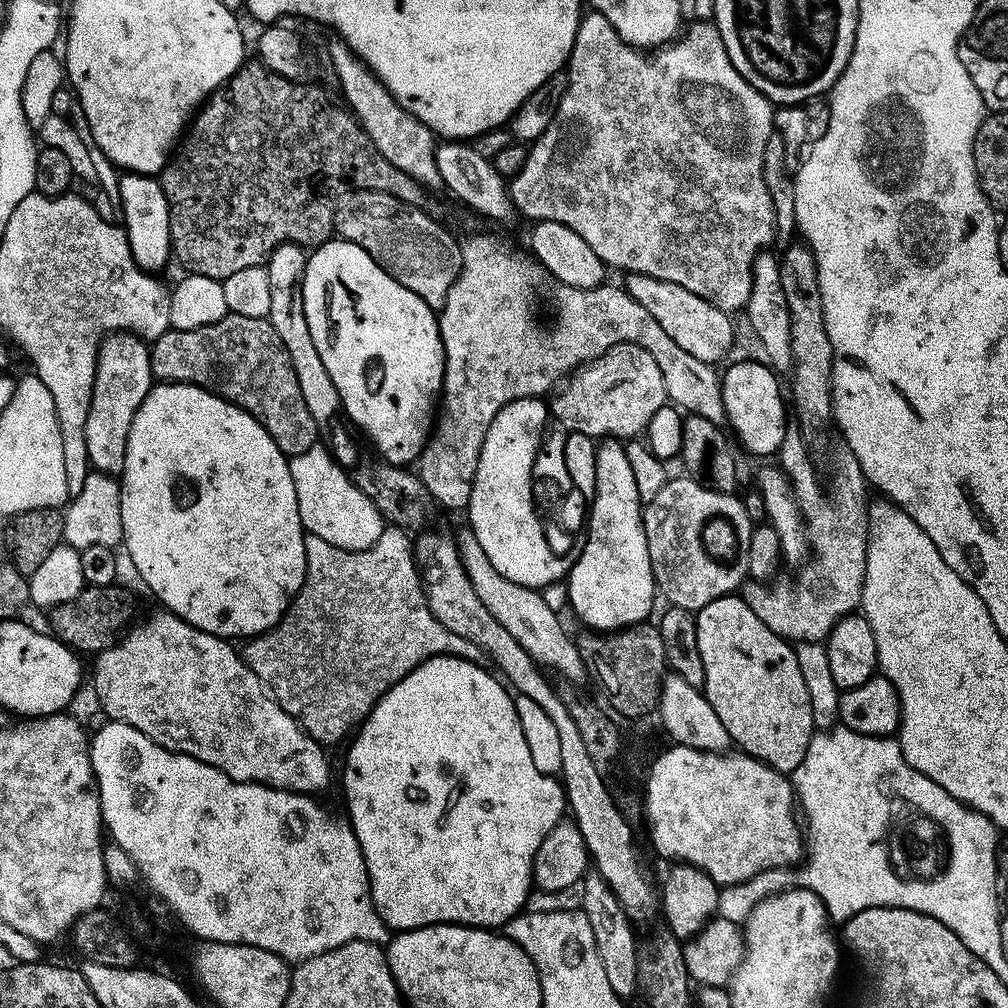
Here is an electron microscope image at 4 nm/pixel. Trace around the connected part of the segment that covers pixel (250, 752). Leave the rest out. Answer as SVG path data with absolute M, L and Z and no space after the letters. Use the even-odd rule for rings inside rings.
M159 610L153 614L149 620L133 623L125 631L123 637L116 643L109 646L105 652L99 653L95 657L96 673L92 680L96 683L96 696L100 699L100 704L104 707L104 712L109 721L121 720L124 724L134 726L142 734L146 734L155 744L161 744L163 748L169 748L172 752L180 752L184 756L192 756L195 760L206 762L215 768L221 768L231 780L237 780L243 784L265 784L268 788L281 788L283 792L302 792L305 794L320 794L324 787L333 783L332 770L333 765L328 764L324 757L325 749L317 744L278 702L274 702L272 697L265 692L264 687L258 682L258 678L250 671L244 662L243 655L231 648L229 641L223 636L215 636L209 632L198 630L194 625L187 624L180 616L167 610Z

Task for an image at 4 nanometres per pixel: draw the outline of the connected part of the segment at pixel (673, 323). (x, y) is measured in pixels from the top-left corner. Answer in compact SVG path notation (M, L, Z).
M637 272L625 275L623 279L623 287L632 295L634 302L643 306L657 320L658 326L662 326L662 330L666 330L666 334L670 334L682 350L686 350L686 354L694 354L694 358L716 366L731 350L733 317L729 313L718 310L718 306L706 302L706 298L698 298L698 294L690 294L686 286L678 286L674 282Z

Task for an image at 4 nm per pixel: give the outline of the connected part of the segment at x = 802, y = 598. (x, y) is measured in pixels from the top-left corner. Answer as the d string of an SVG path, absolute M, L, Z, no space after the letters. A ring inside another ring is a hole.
M790 424L783 436L782 446L776 453L780 470L791 482L792 492L799 504L800 513L804 517L804 525L809 532L809 545L818 548L815 556L805 563L797 572L796 580L784 580L776 584L761 581L749 581L742 588L742 598L758 618L769 626L770 630L785 640L793 643L823 643L833 626L843 616L851 615L860 605L861 591L864 588L866 572L866 546L868 545L868 483L861 470L857 456L843 440L830 454L833 464L830 472L830 492L824 492L818 482L816 470L808 454L807 439L801 434L799 425Z

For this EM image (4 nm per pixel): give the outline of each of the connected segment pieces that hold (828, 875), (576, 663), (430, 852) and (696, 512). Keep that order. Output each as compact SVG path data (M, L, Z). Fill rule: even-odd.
M843 726L817 731L812 737L810 746L806 746L806 758L802 758L802 762L796 767L795 772L791 773L790 779L799 811L806 821L806 859L799 869L801 872L797 874L795 883L799 887L808 888L814 894L818 894L833 921L847 922L854 914L867 908L909 908L915 912L932 916L936 920L944 921L944 925L966 947L973 950L981 950L980 948L985 947L985 953L983 952L985 957L1005 955L1006 949L997 942L1000 939L1002 913L1000 913L1000 904L996 901L996 880L998 881L998 839L996 840L998 829L996 823L983 816L978 810L969 808L960 800L955 800L950 794L946 794L946 790L942 790L942 786L938 786L938 782L930 782L930 778L926 778L921 772L914 770L904 761L900 745L895 739L883 736L863 736ZM896 864L908 864L908 872L904 868L896 869Z
M464 526L460 533L455 534L454 541L456 549L460 551L460 561L466 570L466 578L470 578L470 586L474 586L474 594L478 594L482 606L486 606L486 610L490 610L490 614L494 614L494 618L498 618L498 622L506 626L507 632L518 641L518 646L522 646L522 650L526 650L526 654L530 654L537 664L548 670L553 668L558 674L557 677L573 682L585 679L584 660L575 639L571 635L568 637L557 612L546 606L543 593L512 582L498 573L497 567L490 562L478 544L478 538L471 527Z
M434 656L422 662L372 707L372 712L355 733L356 741L349 746L348 757L342 760L342 766L348 772L348 800L352 800L352 820L356 820L356 832L360 832L360 840L364 840L364 852L368 852L368 880L376 884L372 889L372 897L380 900L380 916L391 929L462 924L469 928L496 930L507 925L508 921L520 915L527 905L524 903L528 900L528 891L533 891L536 852L542 846L543 839L565 815L563 783L556 776L542 774L538 766L534 766L534 761L530 758L530 746L526 746L526 738L518 722L516 701L511 695L508 697L509 689L490 673L488 668L479 668L456 656Z
M669 479L662 490L658 490L658 494L643 505L644 529L646 546L650 550L652 577L656 579L659 595L664 595L671 607L698 613L710 602L733 595L749 579L747 550L750 549L754 522L748 517L739 495L715 492L694 479L683 479Z

